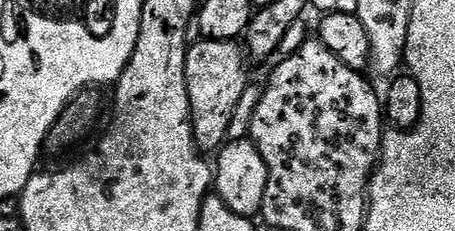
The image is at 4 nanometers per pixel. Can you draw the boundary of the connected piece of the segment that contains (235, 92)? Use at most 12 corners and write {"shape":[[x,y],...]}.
{"shape":[[196,40],[186,88],[196,149],[228,141],[248,90],[239,41]]}

